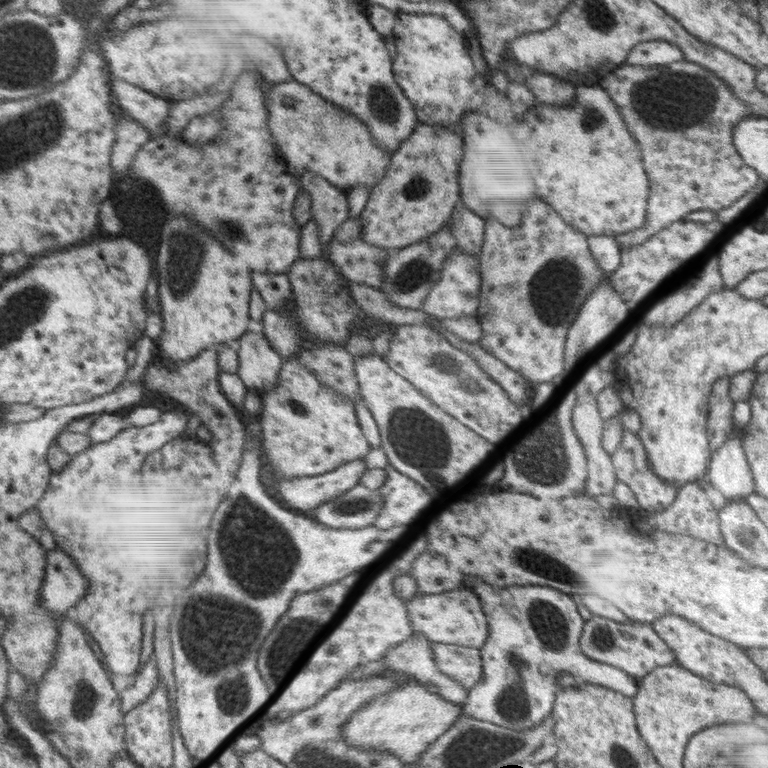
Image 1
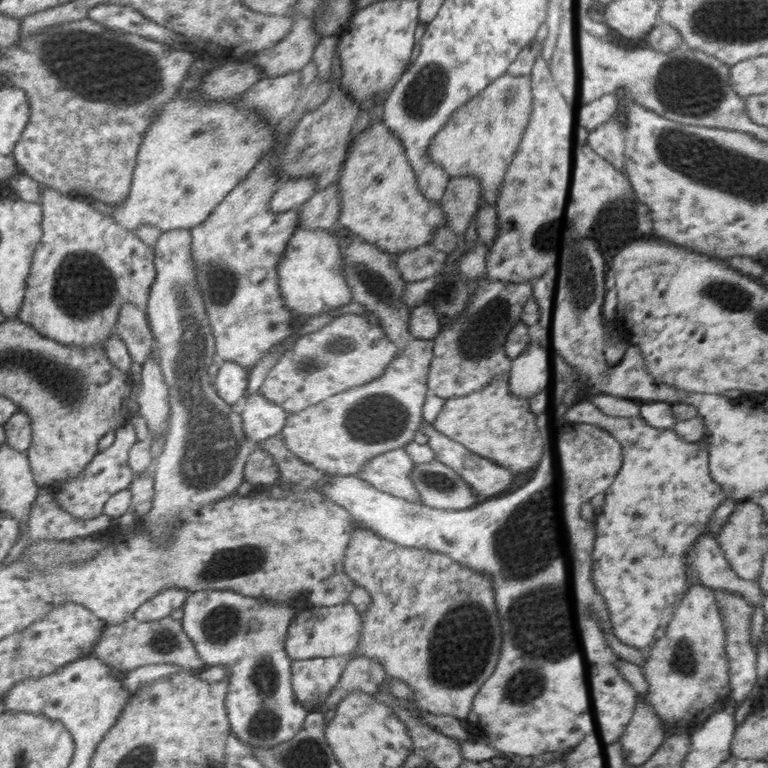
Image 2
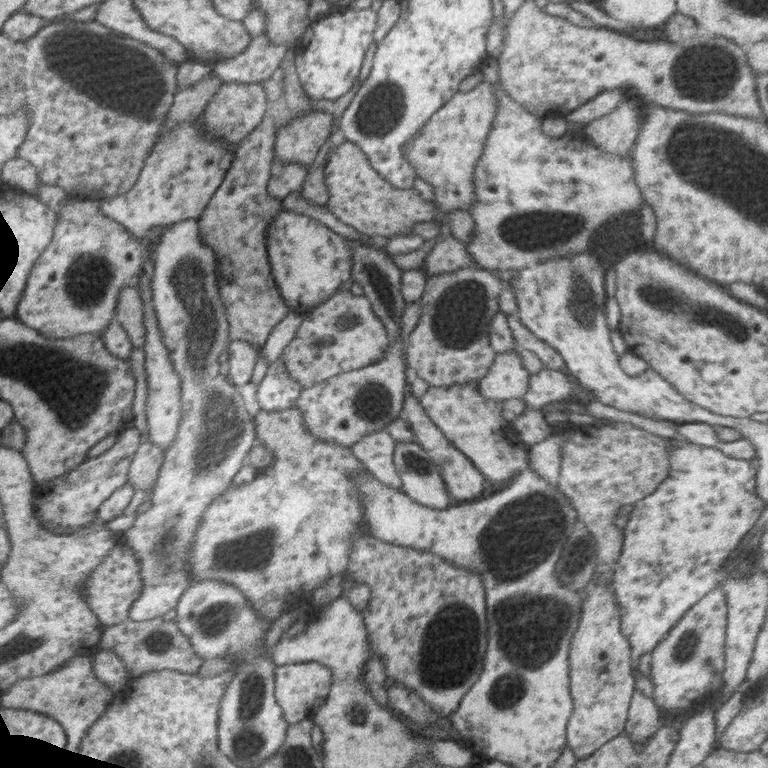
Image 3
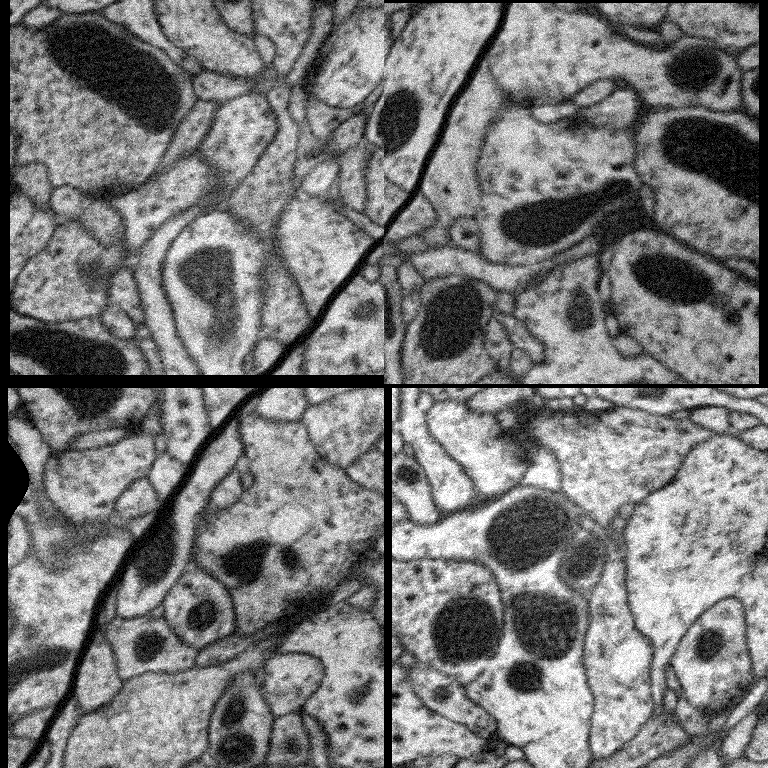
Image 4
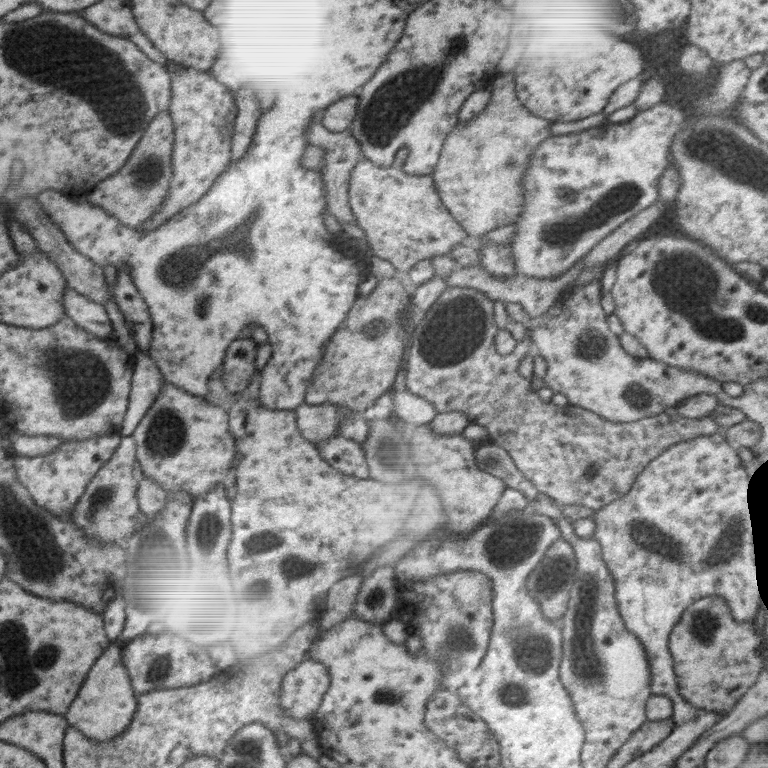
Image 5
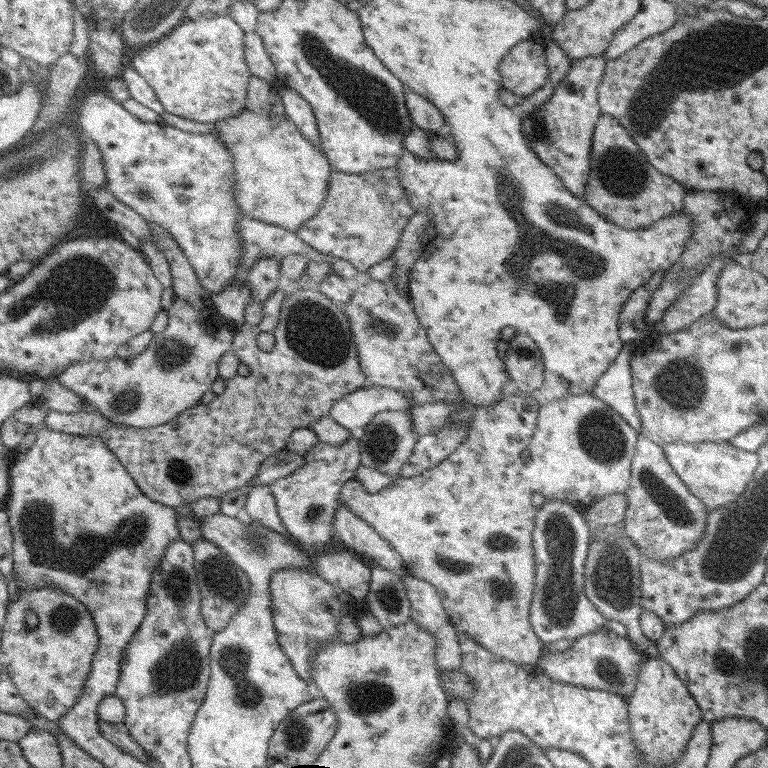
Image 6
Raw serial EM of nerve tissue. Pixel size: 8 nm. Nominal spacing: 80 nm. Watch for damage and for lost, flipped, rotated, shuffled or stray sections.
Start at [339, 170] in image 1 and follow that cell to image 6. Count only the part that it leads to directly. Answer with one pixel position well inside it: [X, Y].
[280, 178]

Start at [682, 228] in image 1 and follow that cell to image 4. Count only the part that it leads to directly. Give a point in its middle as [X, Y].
[67, 282]

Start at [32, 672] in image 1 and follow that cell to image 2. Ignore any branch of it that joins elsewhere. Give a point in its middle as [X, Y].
[745, 538]

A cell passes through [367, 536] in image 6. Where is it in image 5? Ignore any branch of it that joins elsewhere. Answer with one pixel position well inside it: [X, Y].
[428, 515]

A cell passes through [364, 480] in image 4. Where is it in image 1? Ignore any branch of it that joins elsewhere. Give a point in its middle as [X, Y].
[406, 504]

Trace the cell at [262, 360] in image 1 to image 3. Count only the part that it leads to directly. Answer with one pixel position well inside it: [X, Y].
[509, 379]

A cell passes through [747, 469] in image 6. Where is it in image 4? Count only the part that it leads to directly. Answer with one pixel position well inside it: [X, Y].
[84, 485]

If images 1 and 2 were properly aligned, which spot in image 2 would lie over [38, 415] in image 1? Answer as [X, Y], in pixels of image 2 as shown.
[723, 402]

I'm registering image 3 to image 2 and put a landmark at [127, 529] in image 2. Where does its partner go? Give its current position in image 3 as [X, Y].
[126, 529]

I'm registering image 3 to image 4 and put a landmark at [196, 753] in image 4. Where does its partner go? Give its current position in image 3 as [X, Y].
[206, 756]

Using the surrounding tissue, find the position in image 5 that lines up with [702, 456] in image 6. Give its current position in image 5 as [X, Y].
[65, 456]

